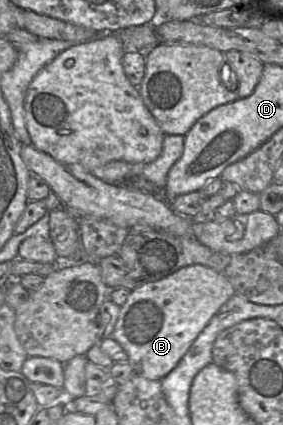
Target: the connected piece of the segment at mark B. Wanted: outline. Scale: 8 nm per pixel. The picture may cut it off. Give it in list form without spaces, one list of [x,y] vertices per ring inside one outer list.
[[[199,264],[182,267],[163,279],[131,290],[120,307],[109,337],[124,349],[135,373],[161,381],[177,366],[207,323],[234,294],[235,290],[223,272]]]

